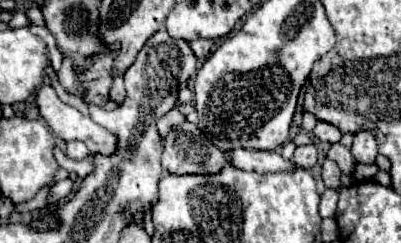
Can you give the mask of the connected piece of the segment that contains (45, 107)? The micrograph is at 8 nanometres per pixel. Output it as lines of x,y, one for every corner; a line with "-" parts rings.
44,84
36,90
36,106
48,128
62,140
80,140
90,152
112,154
116,150
116,136
98,126
92,118
80,114
76,108
64,104
52,86

